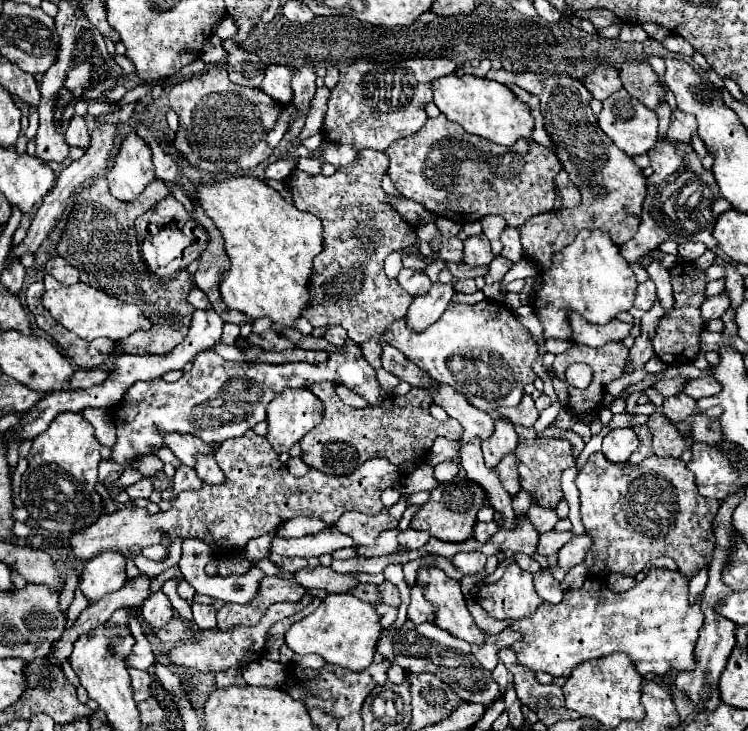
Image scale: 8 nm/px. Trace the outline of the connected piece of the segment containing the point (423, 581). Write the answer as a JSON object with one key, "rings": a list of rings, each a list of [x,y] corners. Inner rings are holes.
{"rings":[[[421,567],[417,585],[425,587],[425,599],[435,605],[435,621],[441,629],[467,643],[485,643],[487,633],[477,627],[467,611],[461,587],[437,567]]]}

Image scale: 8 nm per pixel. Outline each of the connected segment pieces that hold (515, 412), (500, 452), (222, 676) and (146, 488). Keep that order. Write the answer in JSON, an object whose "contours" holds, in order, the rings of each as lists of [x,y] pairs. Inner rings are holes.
{"contours":[[[[523,395],[523,399],[519,401],[519,405],[497,409],[497,413],[509,417],[515,425],[523,425],[523,427],[533,427],[533,423],[539,417],[539,411],[535,409],[531,395]]],[[[495,419],[495,433],[487,437],[487,441],[481,441],[483,457],[489,467],[495,467],[503,455],[515,451],[519,443],[519,437],[515,433],[515,427],[509,419]]],[[[228,669],[215,673],[217,689],[225,689],[230,685],[247,685],[243,679],[240,669]]],[[[143,477],[143,479],[139,479],[135,485],[127,487],[125,493],[129,495],[129,501],[123,503],[123,505],[133,509],[133,507],[135,507],[135,499],[139,499],[139,497],[151,497],[151,493],[153,493],[153,481],[151,481],[149,477]]]]}

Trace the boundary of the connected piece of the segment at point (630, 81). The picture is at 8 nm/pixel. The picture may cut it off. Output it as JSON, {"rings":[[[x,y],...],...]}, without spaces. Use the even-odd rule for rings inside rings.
{"rings":[[[625,63],[619,71],[619,77],[627,93],[637,97],[649,109],[655,109],[657,103],[665,99],[665,91],[649,63]]]}

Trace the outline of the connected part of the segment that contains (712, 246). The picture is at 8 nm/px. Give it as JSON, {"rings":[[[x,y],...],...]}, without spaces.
{"rings":[[[659,139],[647,155],[651,159],[653,175],[647,177],[647,197],[643,201],[641,223],[635,237],[621,247],[621,255],[629,263],[637,263],[649,249],[659,247],[667,239],[673,239],[675,243],[703,241],[709,251],[717,251],[719,245],[713,237],[713,227],[717,217],[731,209],[731,203],[721,197],[713,173],[703,167],[699,155],[689,143]]]}

